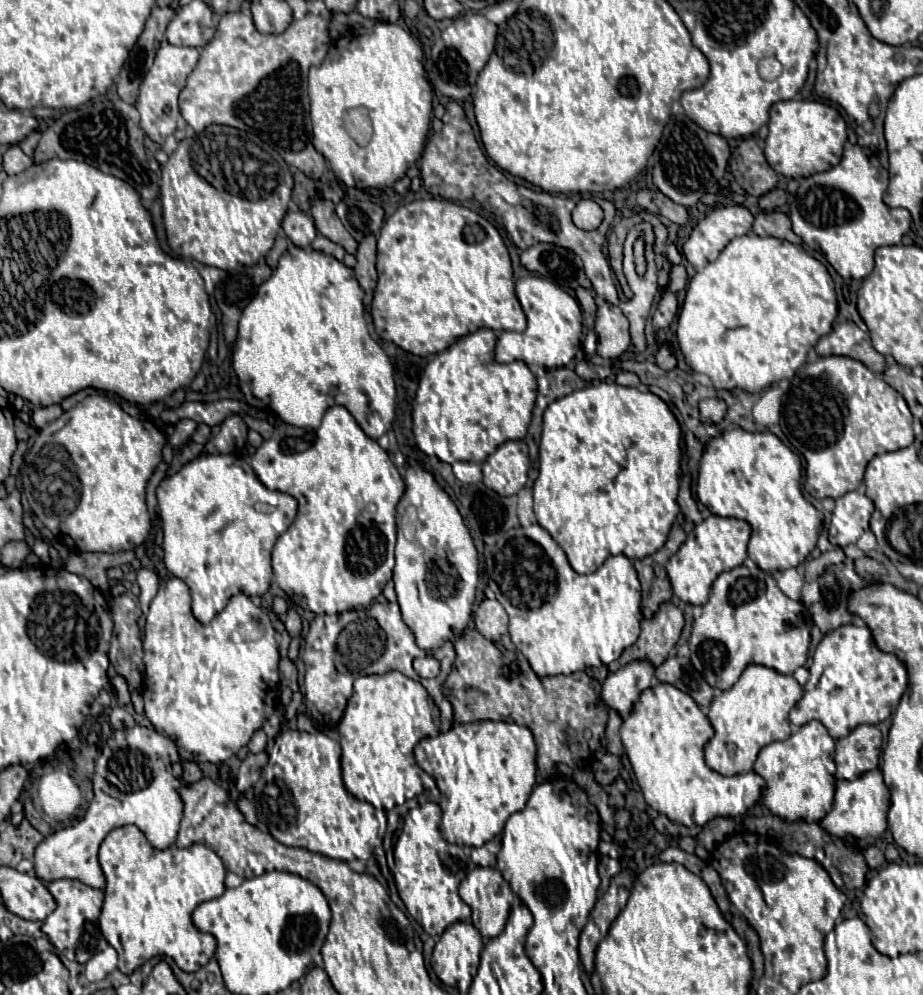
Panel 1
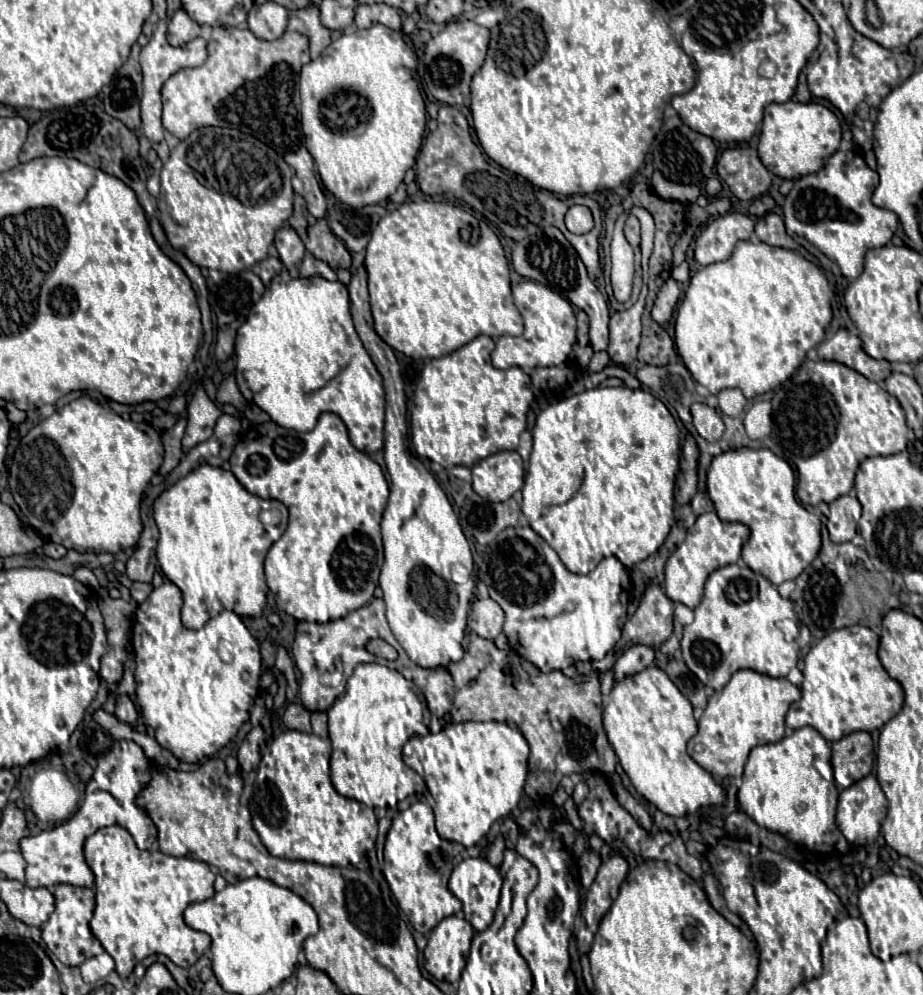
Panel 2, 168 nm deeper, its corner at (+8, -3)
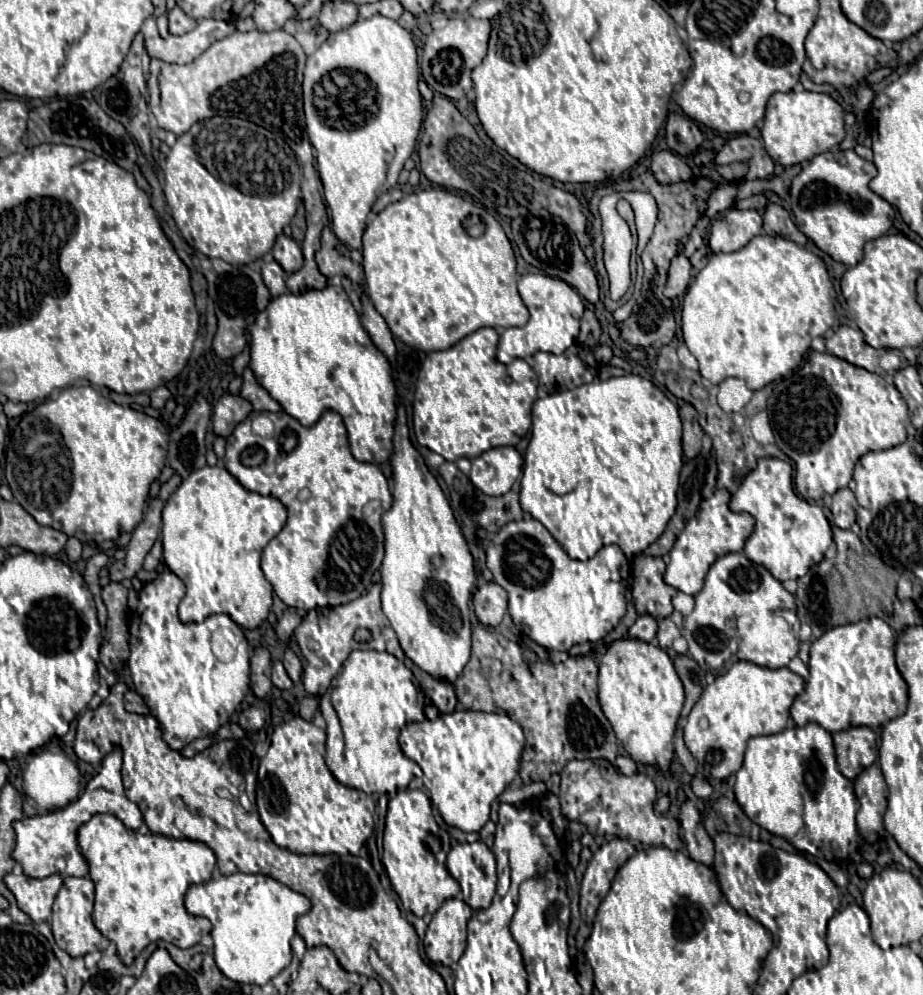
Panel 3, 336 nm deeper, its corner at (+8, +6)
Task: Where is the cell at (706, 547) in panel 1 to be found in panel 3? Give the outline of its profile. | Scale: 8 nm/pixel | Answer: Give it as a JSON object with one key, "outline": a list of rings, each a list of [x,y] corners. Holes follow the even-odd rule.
{"outline":[[[716,489],[715,494],[701,502],[695,520],[687,522],[685,530],[675,540],[675,546],[669,554],[669,564],[663,574],[663,579],[669,586],[685,592],[685,594],[697,594],[703,588],[705,574],[709,566],[727,552],[741,552],[745,540],[753,532],[755,518],[747,512],[731,512],[729,510],[731,493],[726,489]]]}

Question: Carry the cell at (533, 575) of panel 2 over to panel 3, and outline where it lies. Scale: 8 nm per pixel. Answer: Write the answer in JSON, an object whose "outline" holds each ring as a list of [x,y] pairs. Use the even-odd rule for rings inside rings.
{"outline":[[[523,518],[505,524],[493,534],[485,554],[493,580],[509,594],[509,612],[515,626],[543,648],[565,652],[573,644],[595,644],[625,616],[625,590],[631,566],[617,544],[603,546],[585,562],[573,560],[539,520]]]}

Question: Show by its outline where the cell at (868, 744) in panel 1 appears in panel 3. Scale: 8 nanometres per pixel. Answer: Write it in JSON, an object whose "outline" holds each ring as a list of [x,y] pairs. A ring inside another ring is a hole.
{"outline":[[[859,726],[859,728],[847,728],[843,732],[833,734],[835,742],[835,754],[837,754],[837,764],[849,780],[853,780],[863,768],[871,766],[877,756],[877,736],[871,728]]]}

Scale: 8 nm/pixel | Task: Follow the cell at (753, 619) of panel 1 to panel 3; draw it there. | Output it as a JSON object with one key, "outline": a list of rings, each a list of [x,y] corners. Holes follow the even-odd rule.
{"outline":[[[733,552],[709,568],[705,586],[695,596],[695,610],[685,616],[683,638],[689,642],[693,660],[719,676],[737,660],[749,660],[765,668],[787,666],[799,652],[800,628],[795,596],[763,566],[753,564],[741,552]]]}

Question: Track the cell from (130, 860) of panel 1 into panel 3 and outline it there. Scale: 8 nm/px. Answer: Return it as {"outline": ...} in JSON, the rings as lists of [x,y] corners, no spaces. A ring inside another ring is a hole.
{"outline":[[[95,814],[89,822],[81,824],[77,832],[77,842],[81,854],[89,864],[89,876],[95,884],[93,923],[103,936],[107,936],[111,942],[117,944],[119,958],[123,960],[125,966],[131,966],[135,956],[139,956],[139,952],[155,940],[165,940],[179,948],[191,948],[211,932],[211,922],[203,916],[189,914],[183,904],[183,896],[187,888],[191,884],[207,882],[215,868],[215,854],[207,844],[197,840],[187,840],[187,838],[175,840],[161,834],[143,836],[127,828],[113,814]]]}

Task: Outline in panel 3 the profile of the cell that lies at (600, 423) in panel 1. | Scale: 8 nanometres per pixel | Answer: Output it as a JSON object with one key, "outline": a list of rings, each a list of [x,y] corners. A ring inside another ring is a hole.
{"outline":[[[632,373],[548,395],[535,400],[532,407],[531,440],[519,494],[521,508],[551,530],[575,560],[593,558],[600,544],[617,544],[631,560],[663,534],[677,508],[683,450],[682,422],[675,404],[651,380]]]}

